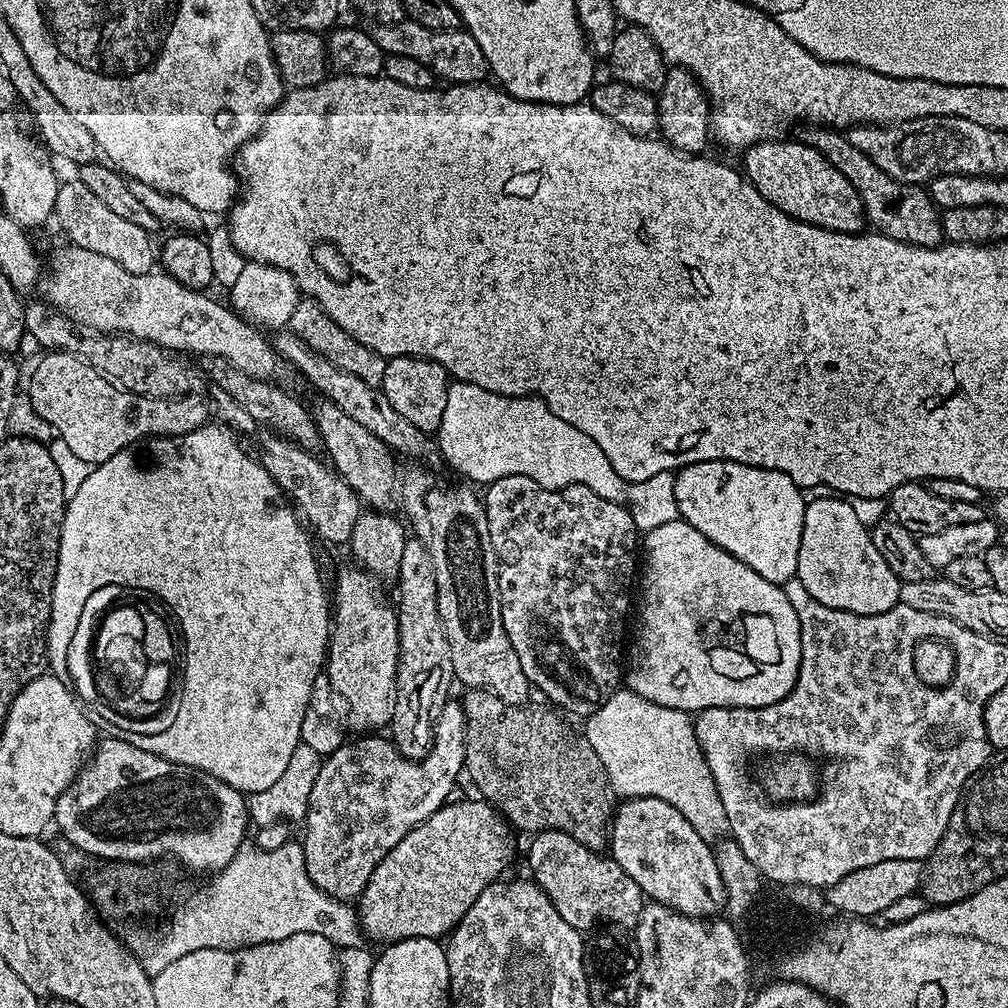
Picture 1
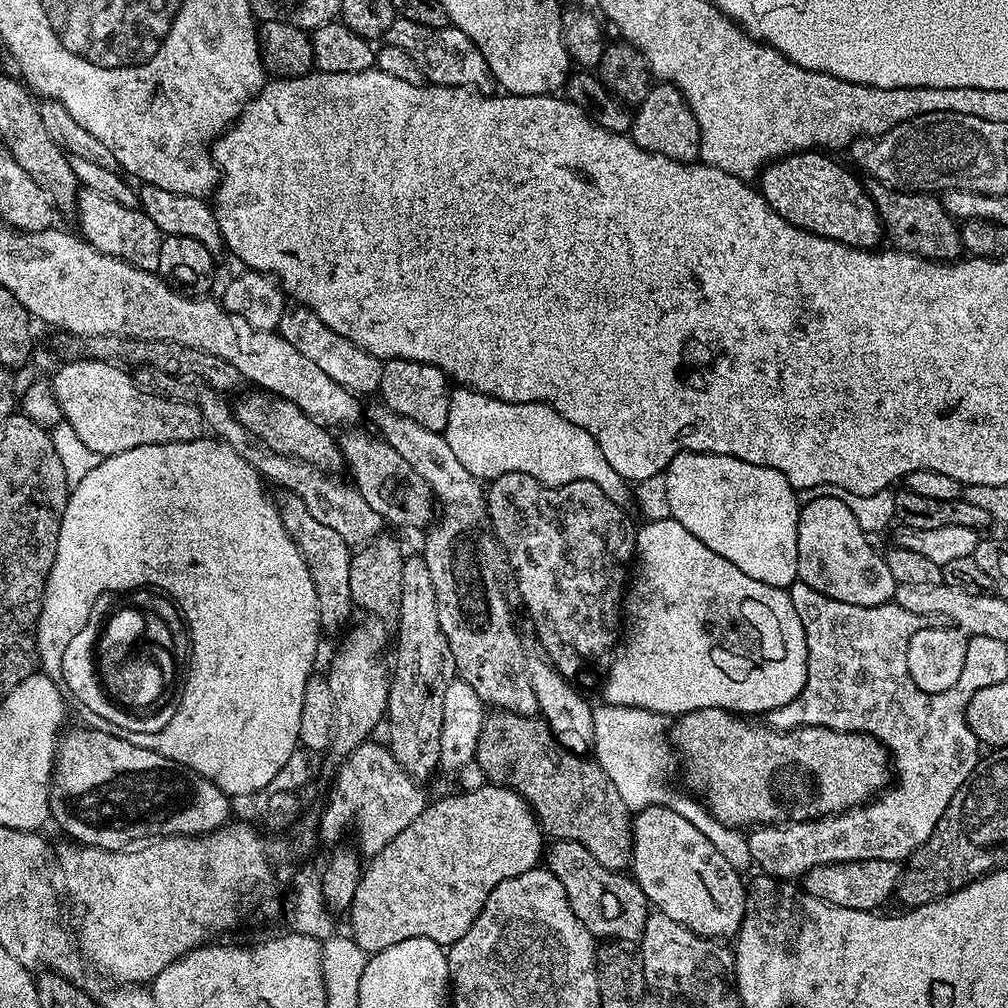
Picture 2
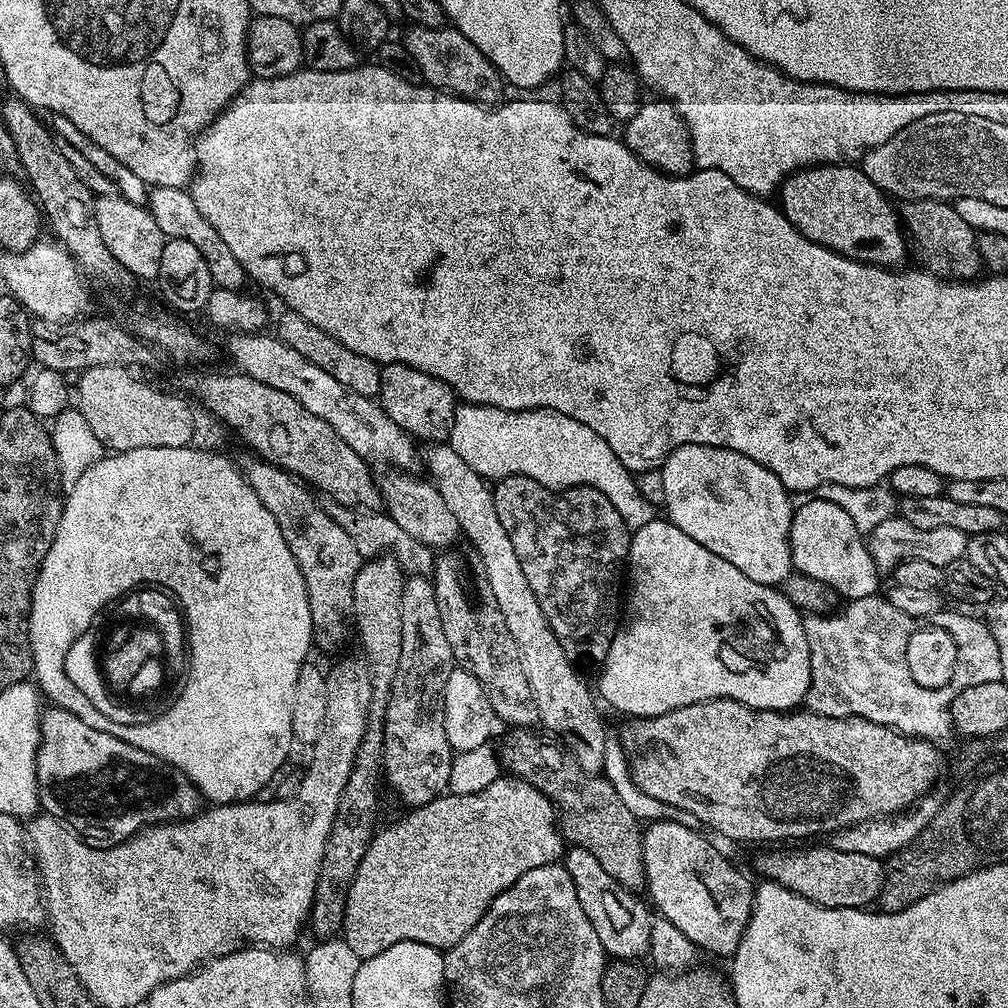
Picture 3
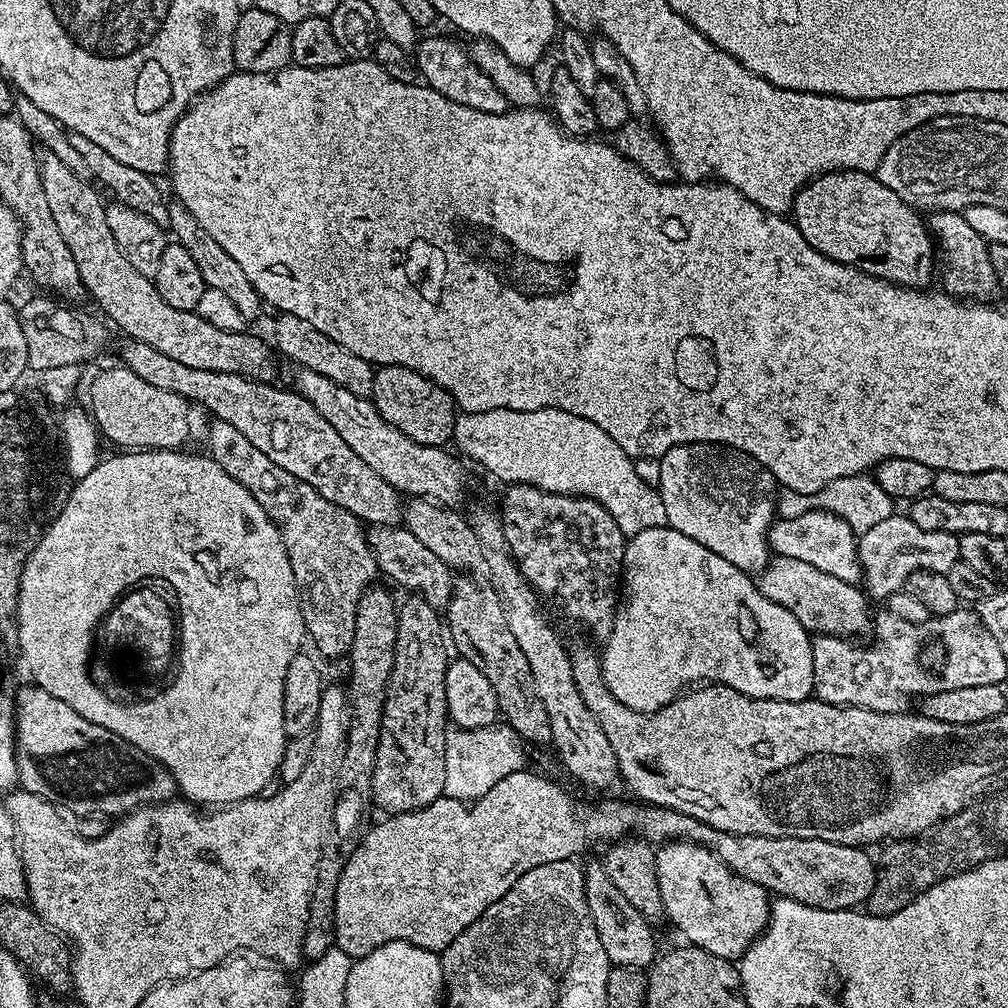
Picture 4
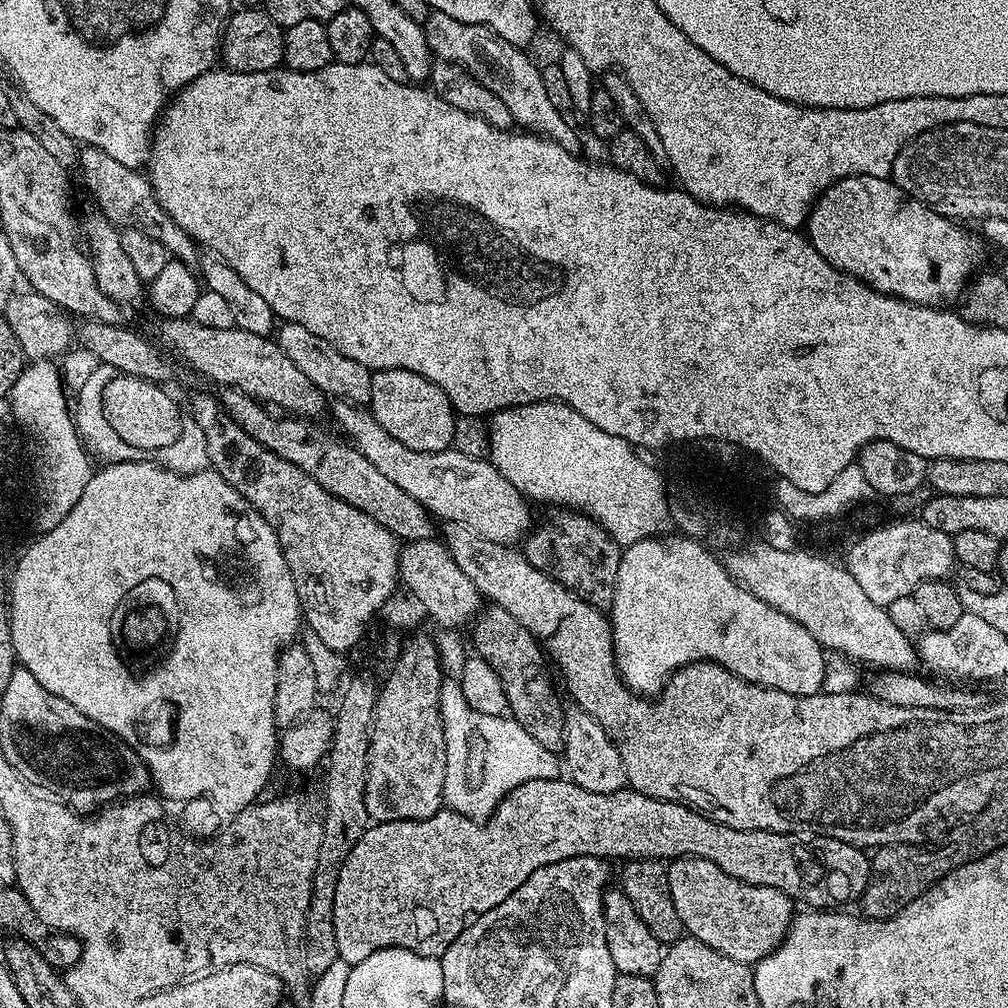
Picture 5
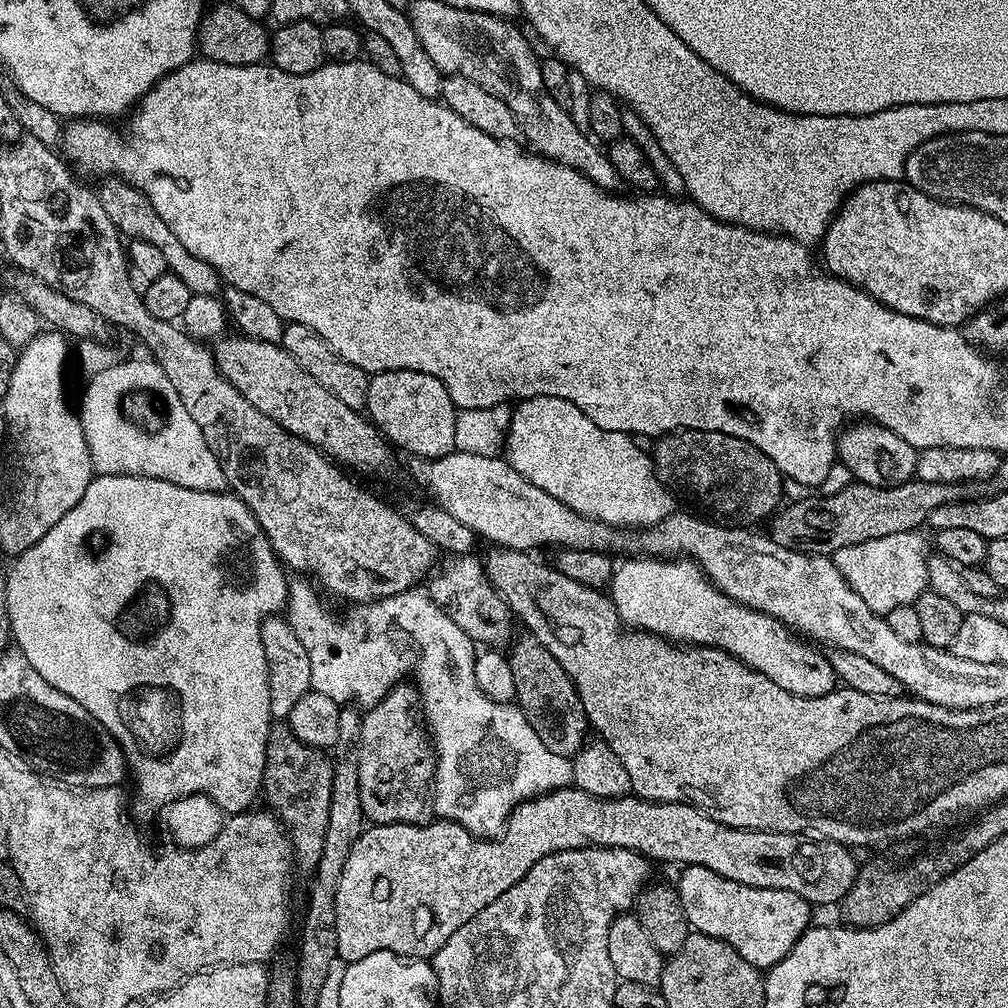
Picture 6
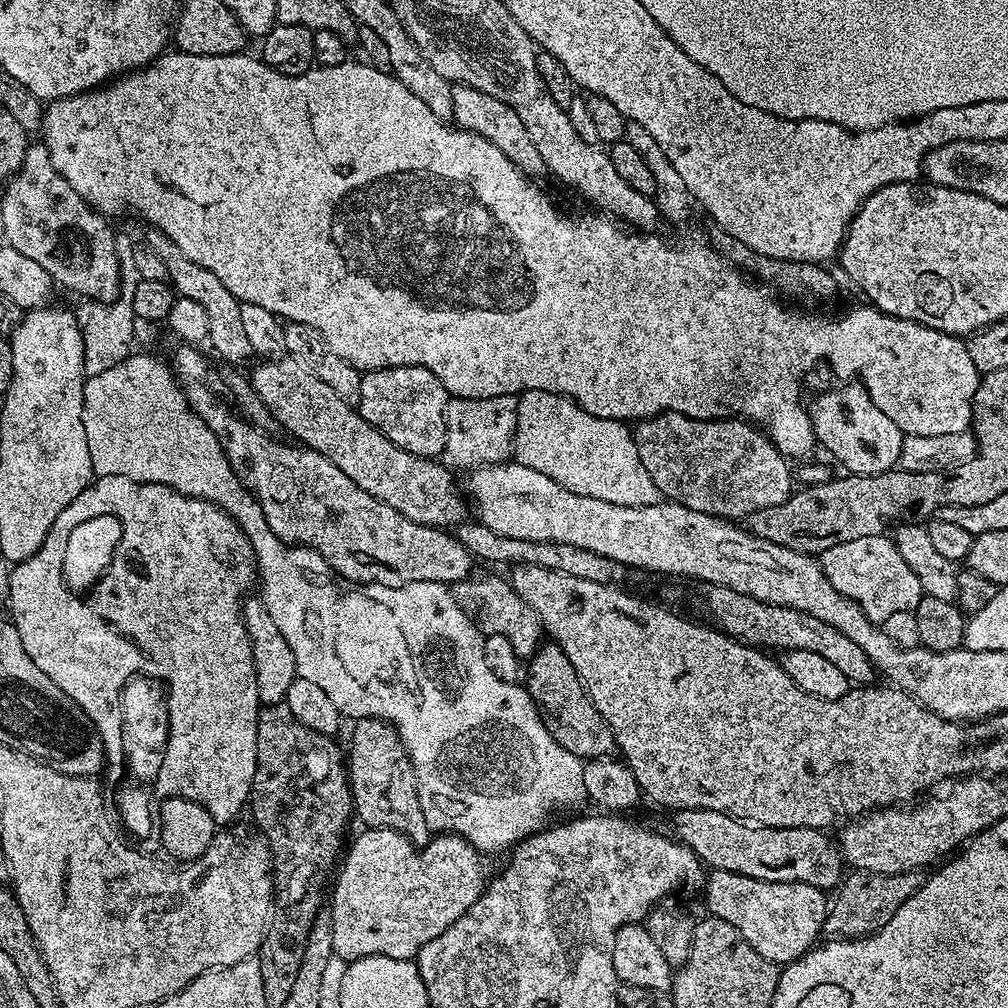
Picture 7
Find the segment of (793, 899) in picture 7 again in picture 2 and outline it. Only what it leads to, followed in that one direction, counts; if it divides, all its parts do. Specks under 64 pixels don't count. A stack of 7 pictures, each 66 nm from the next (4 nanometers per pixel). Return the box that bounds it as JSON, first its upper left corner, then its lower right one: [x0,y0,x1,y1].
[630,804,748,938]

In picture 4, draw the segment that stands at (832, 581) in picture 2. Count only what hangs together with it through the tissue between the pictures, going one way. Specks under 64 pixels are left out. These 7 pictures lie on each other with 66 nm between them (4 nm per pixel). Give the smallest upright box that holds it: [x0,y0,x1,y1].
[768,511,862,585]

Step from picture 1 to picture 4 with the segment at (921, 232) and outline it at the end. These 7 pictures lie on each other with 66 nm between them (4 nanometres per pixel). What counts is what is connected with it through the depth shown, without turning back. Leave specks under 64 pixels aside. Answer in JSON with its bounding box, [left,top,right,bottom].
[928,211,1002,303]

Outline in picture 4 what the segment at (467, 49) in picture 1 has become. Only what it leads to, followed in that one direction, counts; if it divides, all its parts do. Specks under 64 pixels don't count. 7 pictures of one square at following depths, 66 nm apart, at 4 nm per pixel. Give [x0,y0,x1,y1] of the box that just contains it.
[414,36,509,114]

